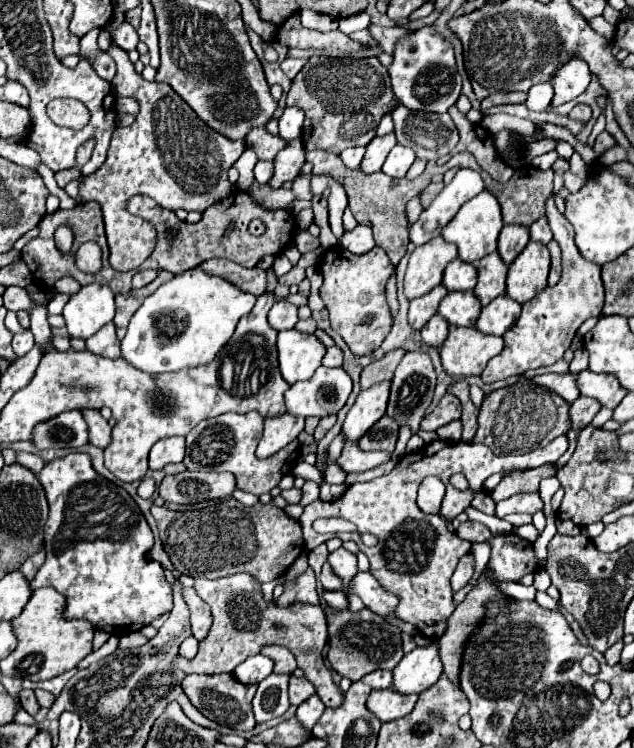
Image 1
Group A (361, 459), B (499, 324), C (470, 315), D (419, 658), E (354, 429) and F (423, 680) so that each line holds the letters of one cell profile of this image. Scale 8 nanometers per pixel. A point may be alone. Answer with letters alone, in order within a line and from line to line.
A
B
C
D F
E

